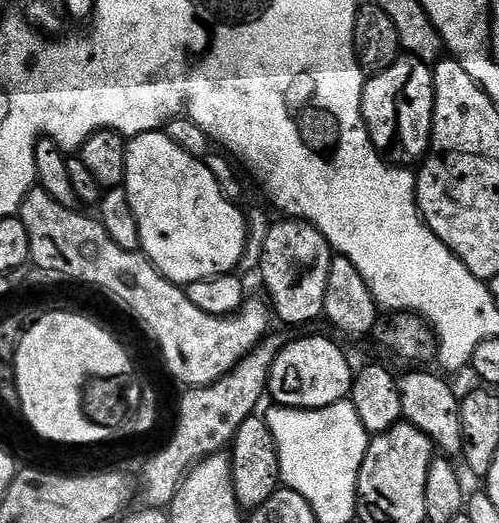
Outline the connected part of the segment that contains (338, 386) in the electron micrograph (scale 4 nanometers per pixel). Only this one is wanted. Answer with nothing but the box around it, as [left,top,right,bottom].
[269,338,353,410]

